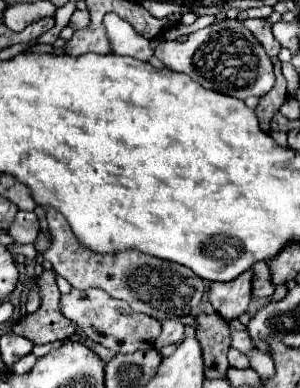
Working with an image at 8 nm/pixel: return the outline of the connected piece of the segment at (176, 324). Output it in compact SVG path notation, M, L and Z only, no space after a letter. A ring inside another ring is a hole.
M178 318L164 320L162 322L162 334L156 338L154 348L160 350L166 344L180 344L182 338L184 338L184 324Z

